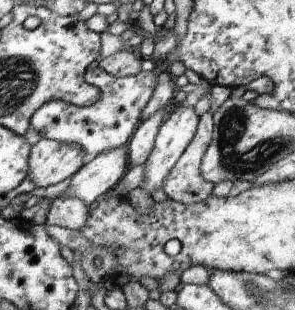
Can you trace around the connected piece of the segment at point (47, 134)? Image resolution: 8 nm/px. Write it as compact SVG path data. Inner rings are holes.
M100 66L85 71L85 81L101 89L100 99L94 105L82 107L65 101L48 101L33 115L32 126L42 138L58 143L78 145L88 155L99 155L128 143L140 121L140 113L152 99L154 77L159 71L141 71L135 76L114 77ZM154 73L154 75L152 75Z

